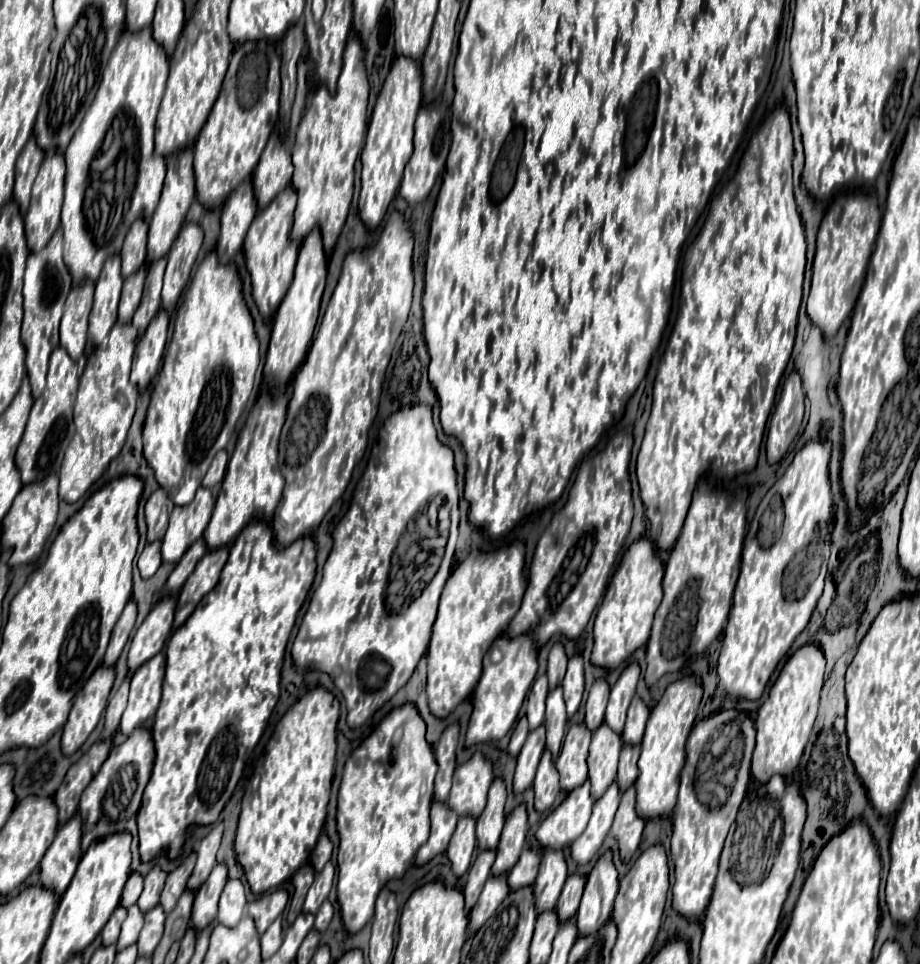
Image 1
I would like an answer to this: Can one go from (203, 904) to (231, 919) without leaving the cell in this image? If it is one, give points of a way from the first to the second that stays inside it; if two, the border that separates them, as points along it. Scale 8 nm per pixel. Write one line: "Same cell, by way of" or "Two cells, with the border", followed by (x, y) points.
Two cells, with the border (215, 922), (218, 912), (218, 903), (222, 891), (224, 890), (225, 884), (227, 883), (227, 880), (229, 878)

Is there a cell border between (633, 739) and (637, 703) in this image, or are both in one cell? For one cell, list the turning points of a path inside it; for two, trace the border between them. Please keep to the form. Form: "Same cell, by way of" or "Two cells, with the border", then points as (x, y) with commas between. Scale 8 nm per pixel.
Same cell, by way of (637, 728)

